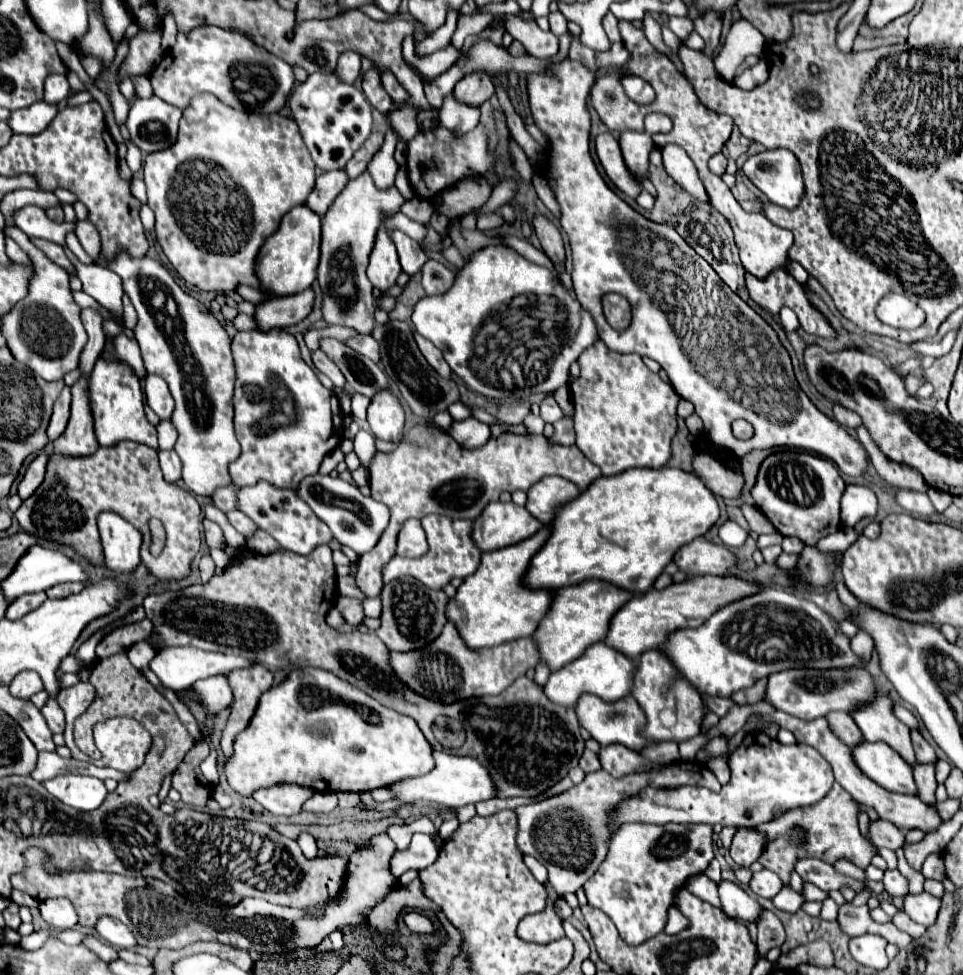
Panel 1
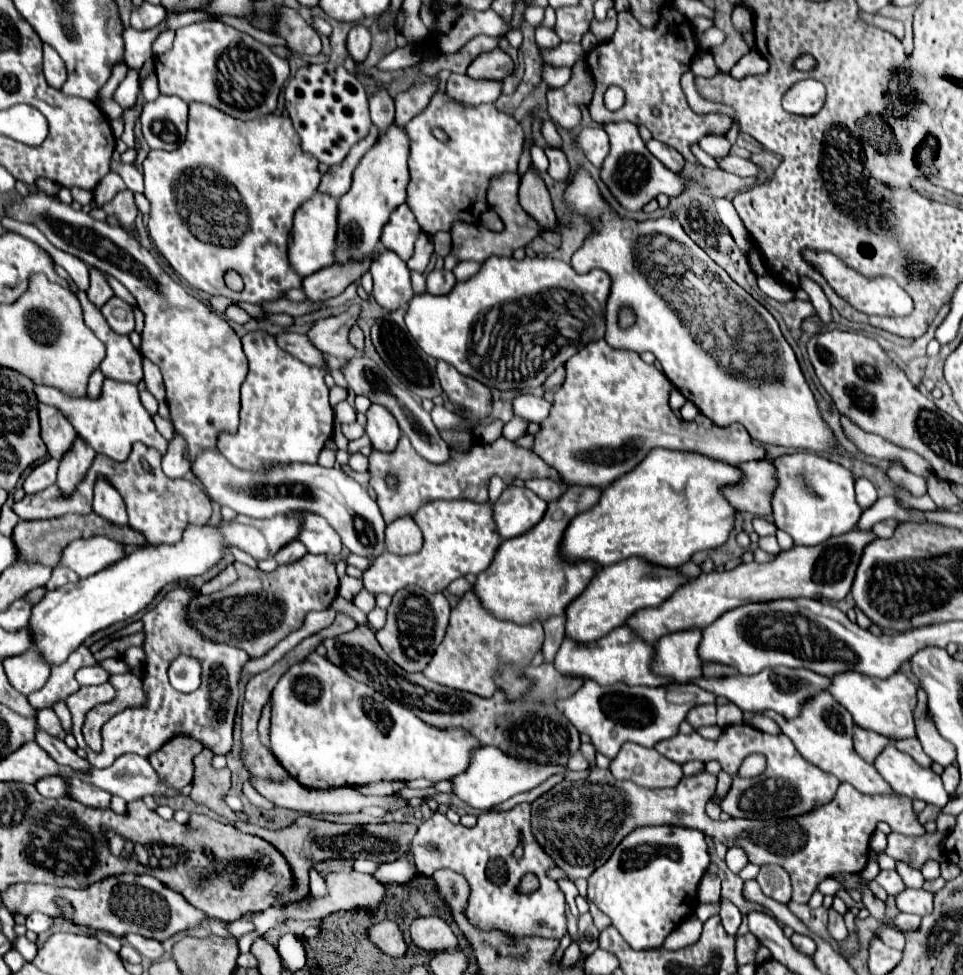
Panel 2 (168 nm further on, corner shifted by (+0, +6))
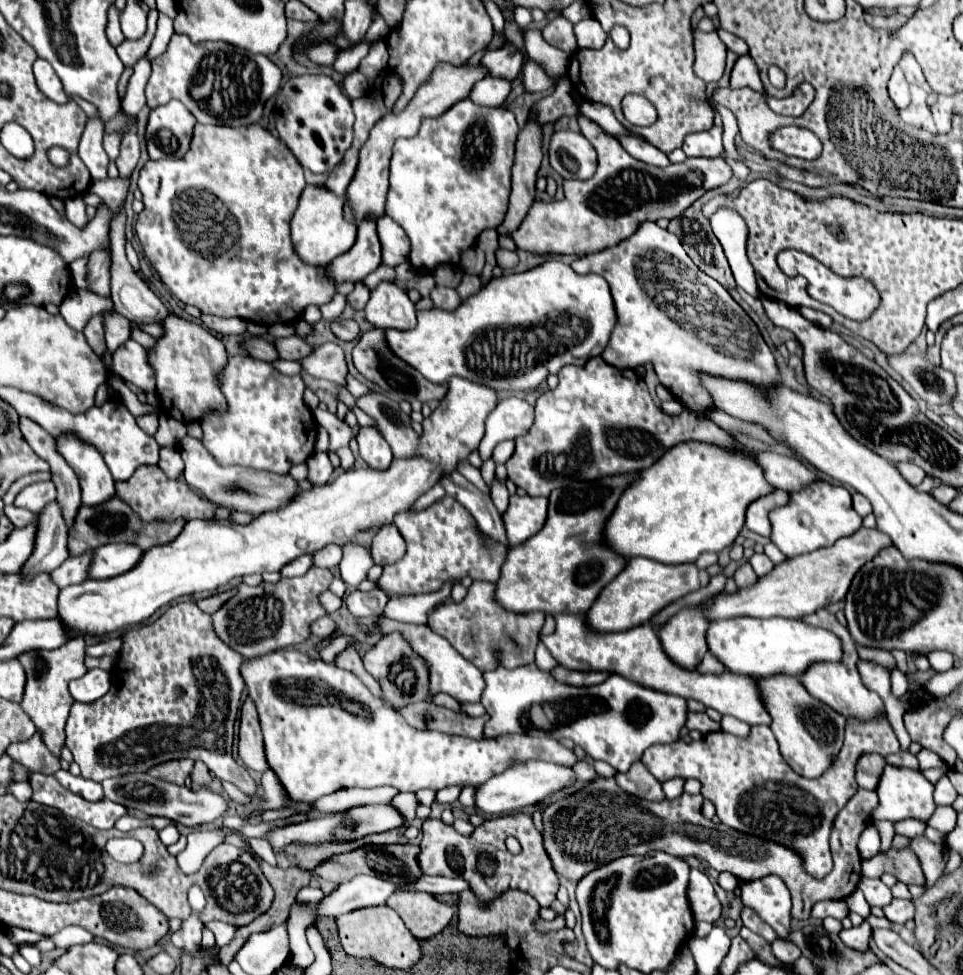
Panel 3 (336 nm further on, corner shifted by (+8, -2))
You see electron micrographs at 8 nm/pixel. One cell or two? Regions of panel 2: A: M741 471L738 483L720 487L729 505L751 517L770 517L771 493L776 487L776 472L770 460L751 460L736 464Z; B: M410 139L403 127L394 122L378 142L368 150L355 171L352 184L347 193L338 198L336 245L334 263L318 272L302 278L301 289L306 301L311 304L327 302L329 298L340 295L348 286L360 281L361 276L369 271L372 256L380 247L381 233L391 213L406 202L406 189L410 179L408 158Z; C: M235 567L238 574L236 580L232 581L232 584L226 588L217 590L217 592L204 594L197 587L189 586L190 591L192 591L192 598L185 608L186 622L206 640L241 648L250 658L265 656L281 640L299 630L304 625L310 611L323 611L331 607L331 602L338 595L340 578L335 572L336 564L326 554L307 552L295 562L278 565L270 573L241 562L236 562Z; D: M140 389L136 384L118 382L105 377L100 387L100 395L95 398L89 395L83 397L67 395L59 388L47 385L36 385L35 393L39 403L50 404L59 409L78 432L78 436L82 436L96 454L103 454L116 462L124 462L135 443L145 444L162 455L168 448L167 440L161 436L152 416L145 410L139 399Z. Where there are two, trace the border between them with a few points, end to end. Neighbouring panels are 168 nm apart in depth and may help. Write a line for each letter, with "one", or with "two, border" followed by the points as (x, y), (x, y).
A: one
B: two, border (371, 257), (368, 256), (359, 262), (333, 263)
C: one
D: one

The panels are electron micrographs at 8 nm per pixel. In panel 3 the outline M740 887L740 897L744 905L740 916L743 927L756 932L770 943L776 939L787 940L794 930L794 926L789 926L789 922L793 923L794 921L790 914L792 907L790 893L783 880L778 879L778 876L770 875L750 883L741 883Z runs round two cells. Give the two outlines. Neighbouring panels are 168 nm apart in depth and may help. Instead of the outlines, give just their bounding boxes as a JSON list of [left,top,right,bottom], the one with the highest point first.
[[741,876,794,940],[740,905,777,943]]

